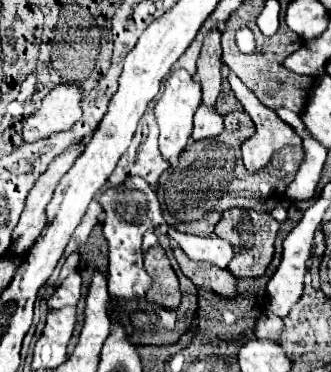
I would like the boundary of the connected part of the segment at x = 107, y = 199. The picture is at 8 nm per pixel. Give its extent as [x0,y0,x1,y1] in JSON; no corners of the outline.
[100,176,164,300]

